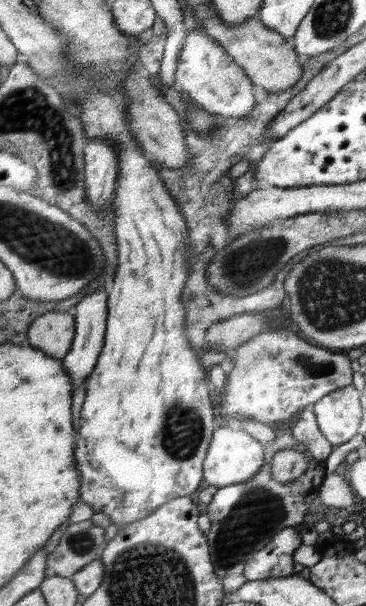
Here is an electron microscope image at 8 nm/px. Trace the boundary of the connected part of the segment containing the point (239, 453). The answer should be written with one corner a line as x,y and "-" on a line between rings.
229,425
215,431
215,437
207,451
204,462
205,480
207,485
217,488
232,486
233,484
249,481
255,477
265,463
265,445
247,431
238,430

